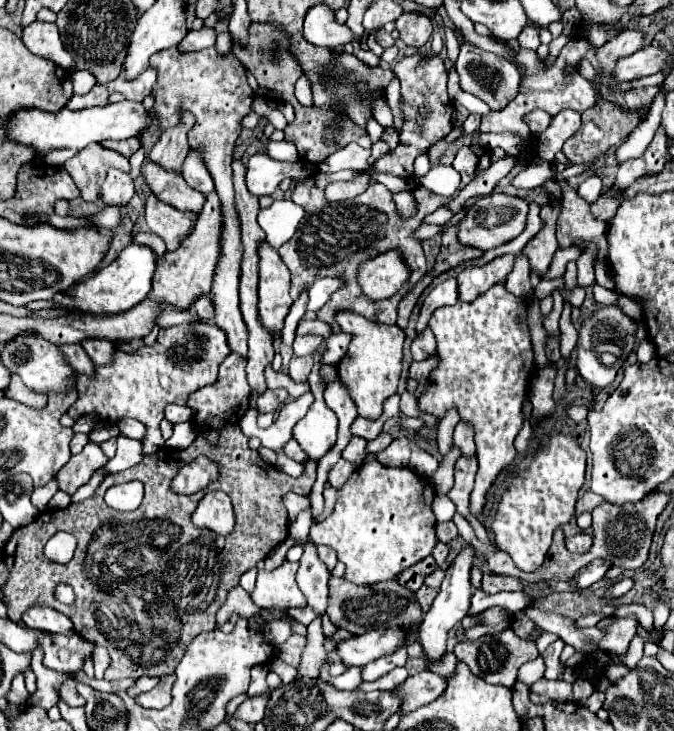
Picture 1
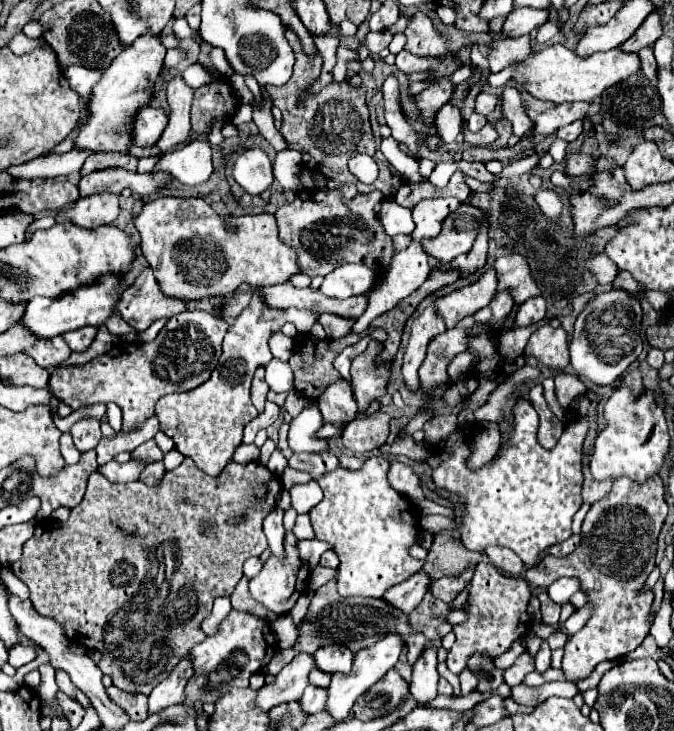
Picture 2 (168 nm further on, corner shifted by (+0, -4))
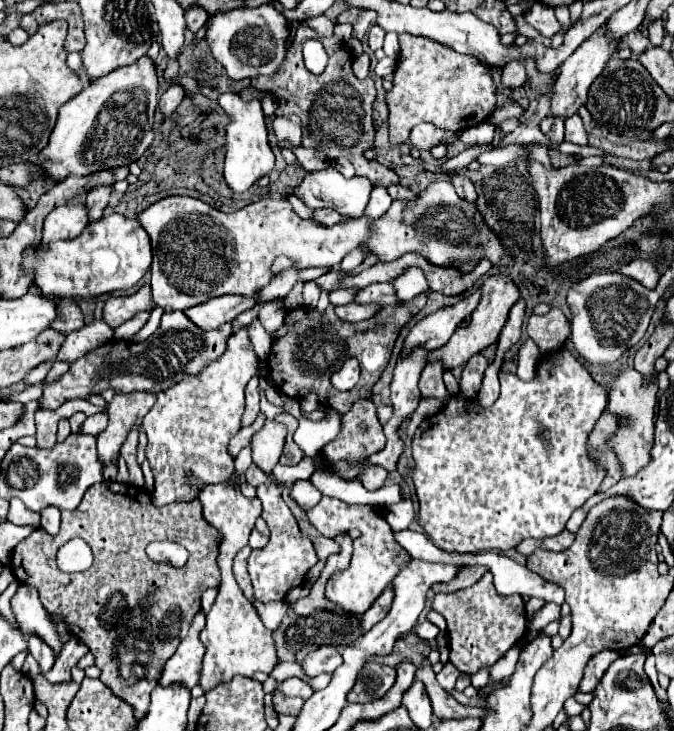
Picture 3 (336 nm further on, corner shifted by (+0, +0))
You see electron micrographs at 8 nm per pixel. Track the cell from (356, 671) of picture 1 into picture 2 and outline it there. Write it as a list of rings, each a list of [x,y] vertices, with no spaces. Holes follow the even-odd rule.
[[[308,686],[302,694],[302,698],[298,700],[300,708],[304,714],[316,714],[322,710],[322,702],[326,702],[326,688],[318,688],[318,686]]]

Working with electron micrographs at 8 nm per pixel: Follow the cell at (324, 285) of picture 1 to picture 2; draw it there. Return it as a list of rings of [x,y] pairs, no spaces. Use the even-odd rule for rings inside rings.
[[[346,264],[328,274],[320,286],[326,296],[348,298],[356,294],[366,294],[374,286],[376,274],[364,264]]]

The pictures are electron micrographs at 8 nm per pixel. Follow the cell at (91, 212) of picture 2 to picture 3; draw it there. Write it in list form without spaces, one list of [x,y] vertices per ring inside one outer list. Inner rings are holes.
[[[68,202],[66,206],[60,206],[58,210],[52,210],[44,220],[44,234],[42,244],[62,240],[62,238],[76,238],[82,234],[82,230],[88,226],[90,218],[86,214],[84,202]]]

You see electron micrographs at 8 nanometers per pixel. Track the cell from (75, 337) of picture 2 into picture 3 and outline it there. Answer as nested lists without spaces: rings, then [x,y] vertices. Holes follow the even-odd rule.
[[[56,298],[56,300],[60,304],[60,308],[58,308],[58,318],[52,322],[52,328],[58,330],[64,336],[82,328],[84,326],[84,316],[82,316],[80,306],[70,298]]]

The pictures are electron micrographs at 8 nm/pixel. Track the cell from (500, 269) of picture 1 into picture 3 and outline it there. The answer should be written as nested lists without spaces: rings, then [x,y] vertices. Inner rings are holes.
[[[478,288],[474,294],[462,298],[458,304],[444,306],[438,312],[418,320],[412,326],[412,330],[404,342],[406,350],[414,348],[418,344],[424,346],[426,350],[436,350],[440,346],[444,346],[450,340],[450,336],[454,334],[454,328],[460,322],[464,322],[466,318],[470,318],[470,314],[474,312],[474,308],[480,302],[480,296],[482,296],[482,292]]]

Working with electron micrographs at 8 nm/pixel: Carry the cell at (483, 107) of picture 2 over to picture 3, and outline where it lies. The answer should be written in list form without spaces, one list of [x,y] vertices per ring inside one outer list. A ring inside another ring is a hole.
[[[510,64],[502,70],[502,78],[500,78],[500,88],[516,88],[522,86],[526,82],[526,70],[518,64]]]

